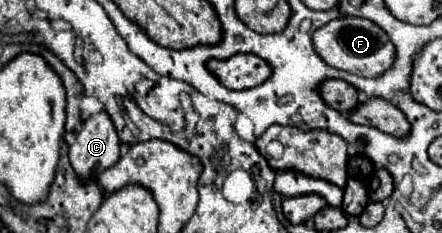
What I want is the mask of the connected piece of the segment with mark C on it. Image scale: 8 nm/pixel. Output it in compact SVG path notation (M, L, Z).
M108 113L86 119L76 135L76 143L68 149L70 165L80 181L98 179L98 175L120 159L120 139Z

